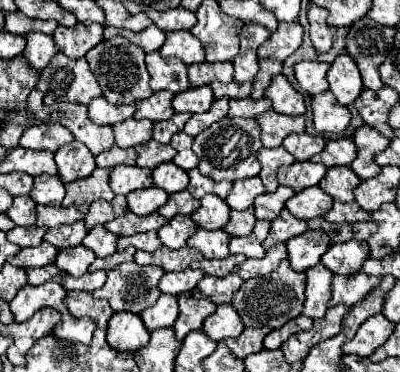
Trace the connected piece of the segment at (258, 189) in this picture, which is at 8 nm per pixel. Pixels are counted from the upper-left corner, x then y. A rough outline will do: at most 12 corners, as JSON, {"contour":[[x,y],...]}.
{"contour":[[259,177],[235,181],[225,201],[245,211],[257,195],[265,193]]}

